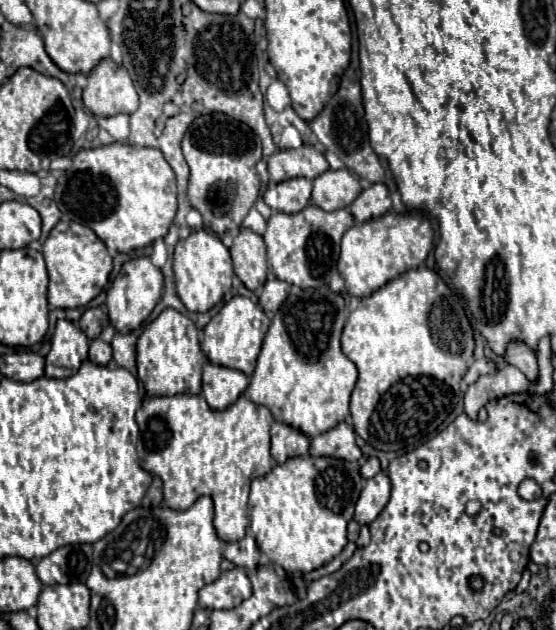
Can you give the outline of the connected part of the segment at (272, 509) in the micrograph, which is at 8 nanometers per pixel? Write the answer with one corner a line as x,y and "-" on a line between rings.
290,458
288,462
276,466
266,476
252,480
250,484
250,530
256,538
260,552
272,560
276,566
282,566
286,572
312,572
328,564
338,556
346,540
346,526
354,516
354,506
364,486
364,478
358,472
358,462
346,462
338,458

